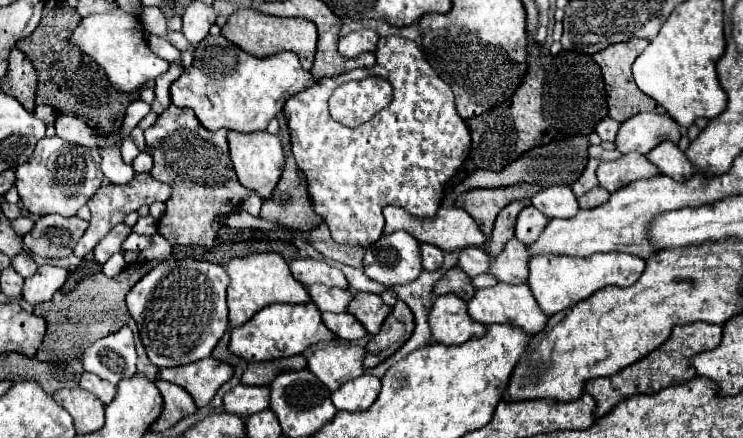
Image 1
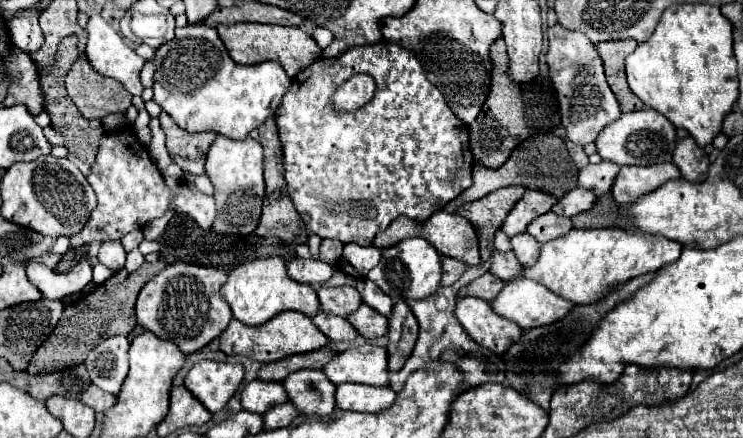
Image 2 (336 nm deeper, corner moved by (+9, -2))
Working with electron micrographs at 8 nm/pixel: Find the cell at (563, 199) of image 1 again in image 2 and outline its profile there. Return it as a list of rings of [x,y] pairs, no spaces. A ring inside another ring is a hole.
[[[575,187],[573,191],[565,193],[555,205],[553,205],[553,213],[557,215],[563,215],[563,217],[573,217],[577,213],[583,213],[587,209],[591,209],[595,203],[595,195],[587,189],[581,189],[581,187]]]

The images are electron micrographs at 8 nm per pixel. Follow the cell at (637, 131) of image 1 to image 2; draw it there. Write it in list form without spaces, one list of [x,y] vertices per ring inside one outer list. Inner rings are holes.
[[[641,109],[623,113],[617,121],[609,123],[595,139],[597,153],[617,165],[655,165],[671,161],[675,149],[675,127],[655,109]]]

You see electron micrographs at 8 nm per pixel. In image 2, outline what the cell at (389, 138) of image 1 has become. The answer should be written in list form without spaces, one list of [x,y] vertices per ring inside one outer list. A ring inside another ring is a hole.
[[[391,41],[353,47],[349,53],[335,59],[321,57],[303,69],[293,79],[275,119],[283,145],[283,167],[289,195],[307,229],[321,239],[371,245],[373,237],[387,229],[399,215],[407,215],[413,221],[427,221],[427,217],[441,211],[443,205],[471,185],[473,157],[467,125],[453,115],[441,91],[427,81],[417,57]],[[355,73],[367,73],[375,79],[377,91],[373,101],[355,113],[333,113],[329,107],[331,93],[341,81],[351,79]]]

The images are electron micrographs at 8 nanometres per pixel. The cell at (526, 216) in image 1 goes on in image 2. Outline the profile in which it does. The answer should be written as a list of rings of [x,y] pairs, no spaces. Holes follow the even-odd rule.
[[[553,211],[549,213],[543,213],[541,217],[533,219],[527,227],[527,233],[537,241],[537,243],[547,243],[551,239],[557,239],[565,233],[569,233],[573,229],[571,225],[571,219],[567,217],[561,217],[561,215],[555,215]]]

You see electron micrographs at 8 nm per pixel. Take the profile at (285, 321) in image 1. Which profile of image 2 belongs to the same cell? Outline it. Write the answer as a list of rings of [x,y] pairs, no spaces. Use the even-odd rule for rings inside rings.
[[[283,311],[275,315],[273,319],[269,319],[267,323],[257,325],[257,327],[247,327],[245,323],[239,323],[237,319],[231,319],[227,329],[221,333],[219,343],[221,343],[221,351],[227,355],[245,355],[259,363],[271,363],[271,361],[279,361],[295,353],[307,353],[307,351],[321,349],[329,343],[329,339],[313,325],[311,317],[299,311]]]

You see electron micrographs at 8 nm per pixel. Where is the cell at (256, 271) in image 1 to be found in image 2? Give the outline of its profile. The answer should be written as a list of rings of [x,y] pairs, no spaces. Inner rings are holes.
[[[267,257],[267,259],[255,259],[243,265],[237,265],[231,273],[227,283],[221,287],[223,299],[229,303],[233,317],[245,325],[261,325],[275,317],[281,311],[301,311],[309,317],[313,317],[319,311],[319,299],[317,293],[311,289],[311,285],[297,283],[287,275],[285,261],[281,257]]]

